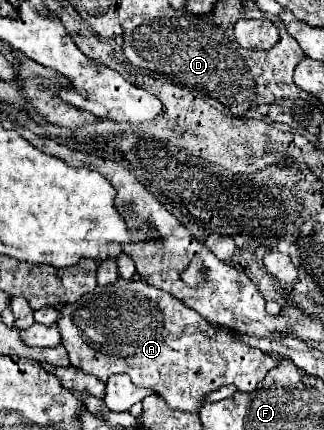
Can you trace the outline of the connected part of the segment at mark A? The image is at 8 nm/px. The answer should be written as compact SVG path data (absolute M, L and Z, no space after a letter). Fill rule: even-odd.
M120 277L116 283L112 283L112 285L108 285L108 287L100 287L100 285L98 285L92 293L86 293L78 303L62 305L60 311L62 311L62 315L60 315L60 319L58 319L58 329L60 329L60 333L62 333L62 345L66 347L66 351L68 351L68 355L70 355L70 365L72 365L72 367L82 369L82 371L88 373L88 375L94 375L94 377L98 377L100 381L106 381L106 379L108 379L110 375L114 375L114 373L126 373L126 375L130 375L130 379L132 379L134 385L156 389L156 393L168 403L168 407L170 407L170 409L178 409L178 411L198 413L200 407L204 405L204 399L206 399L210 393L214 393L216 389L224 387L224 385L236 385L238 391L252 391L252 389L256 387L256 383L266 377L266 373L268 373L270 369L274 369L276 365L280 365L280 359L270 357L270 355L266 355L264 351L260 351L260 349L256 349L256 347L250 347L250 345L246 345L246 343L240 343L240 339L234 337L234 331L232 331L230 327L222 327L222 325L208 323L204 317L200 317L200 313L188 309L188 307L186 307L184 303L180 303L176 297L172 297L170 293L166 293L166 291L162 291L162 289L158 289L158 287L148 285L148 283L142 281L142 279L124 279L124 277Z

